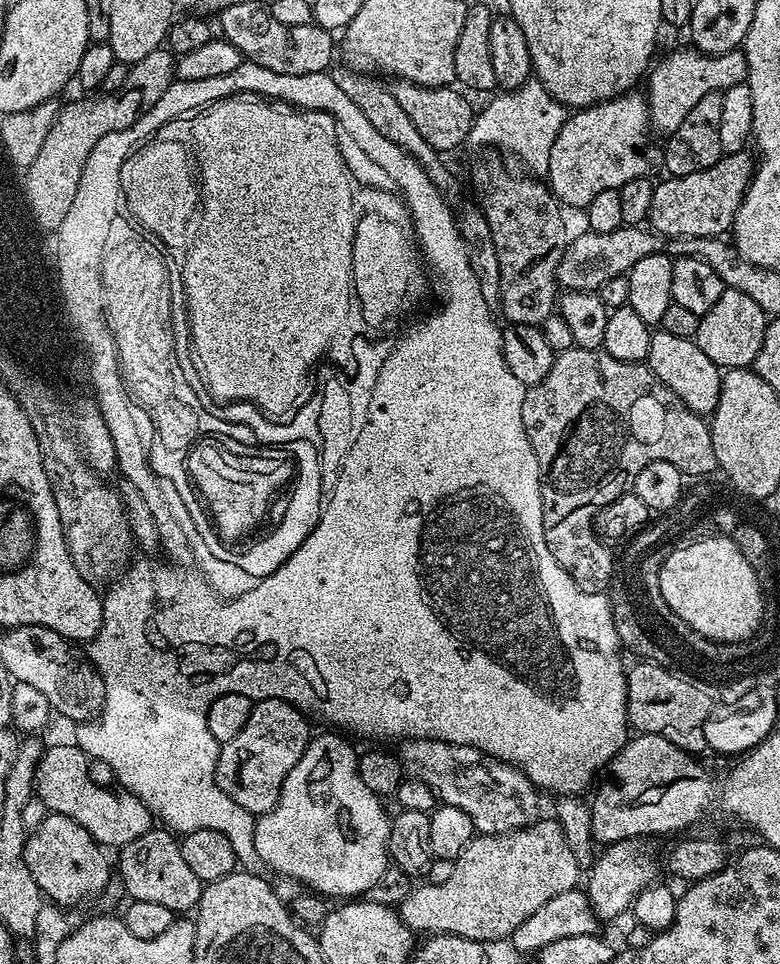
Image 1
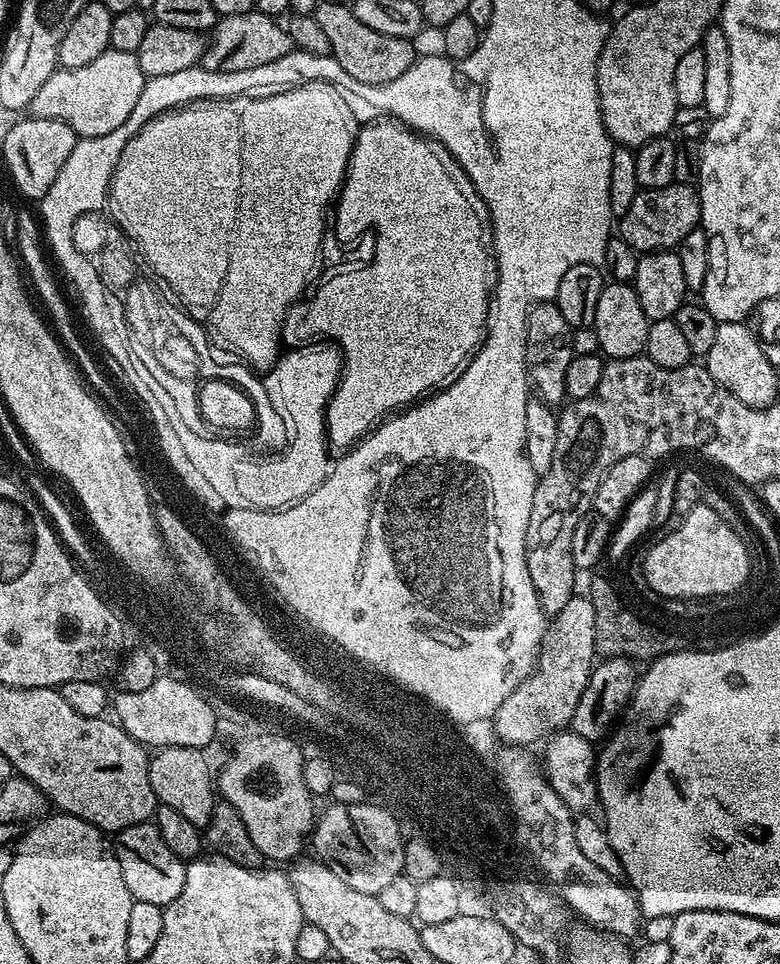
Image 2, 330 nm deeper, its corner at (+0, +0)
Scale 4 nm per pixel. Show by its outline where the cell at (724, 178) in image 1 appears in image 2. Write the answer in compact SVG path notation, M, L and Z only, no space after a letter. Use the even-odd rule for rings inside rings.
M674 183L661 188L650 188L636 193L630 210L619 217L618 234L637 254L675 249L700 223L700 198L690 184Z

